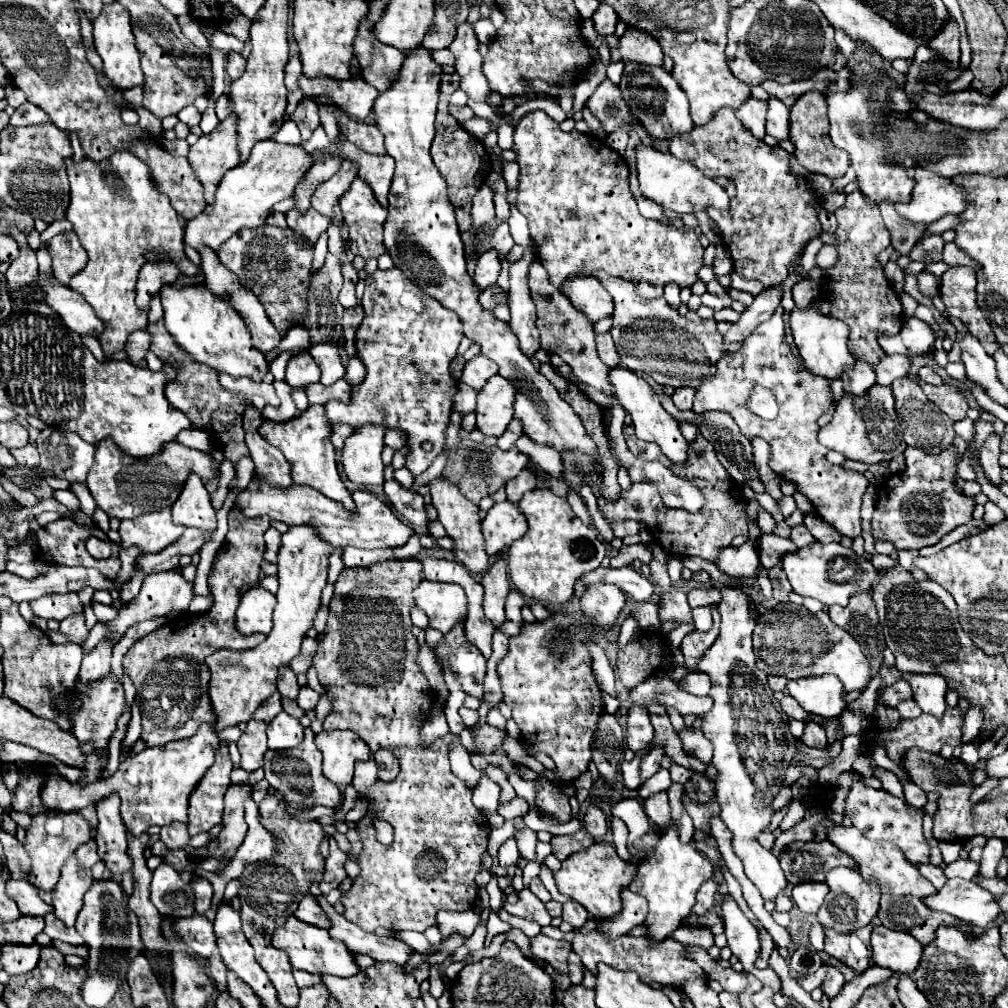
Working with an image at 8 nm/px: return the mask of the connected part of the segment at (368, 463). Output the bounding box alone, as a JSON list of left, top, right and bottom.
[341,428,385,486]

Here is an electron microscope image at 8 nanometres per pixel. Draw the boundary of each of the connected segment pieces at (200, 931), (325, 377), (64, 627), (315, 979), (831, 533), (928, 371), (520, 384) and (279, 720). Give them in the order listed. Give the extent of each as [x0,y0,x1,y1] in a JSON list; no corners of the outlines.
[[173,916,217,958],[309,344,345,384],[59,614,87,644],[293,970,321,988],[804,514,842,543],[917,366,943,386],[373,48,599,460],[267,712,303,750]]

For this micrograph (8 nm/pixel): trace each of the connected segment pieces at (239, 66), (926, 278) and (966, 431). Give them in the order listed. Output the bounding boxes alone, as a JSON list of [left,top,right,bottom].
[[227,52,245,80],[917,272,939,298],[953,417,974,446]]

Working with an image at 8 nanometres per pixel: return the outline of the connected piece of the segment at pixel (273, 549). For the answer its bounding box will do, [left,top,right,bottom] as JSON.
[265,528,281,562]

